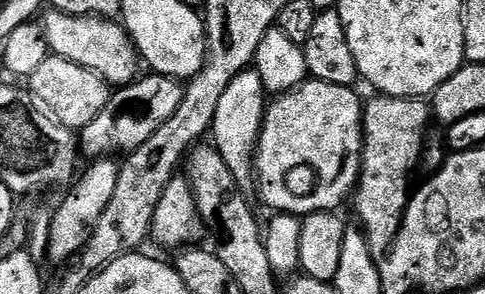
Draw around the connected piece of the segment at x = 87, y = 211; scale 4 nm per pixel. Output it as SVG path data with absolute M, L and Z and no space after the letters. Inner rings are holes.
M103 156L89 163L86 171L73 183L70 195L50 214L50 229L46 236L46 258L49 261L66 264L82 250L86 237L90 235L92 224L100 220L100 212L108 208L108 200L112 200L112 192L116 192L119 163L110 156Z

